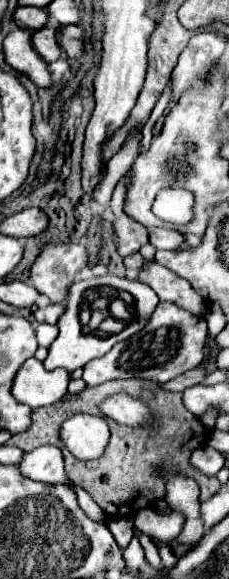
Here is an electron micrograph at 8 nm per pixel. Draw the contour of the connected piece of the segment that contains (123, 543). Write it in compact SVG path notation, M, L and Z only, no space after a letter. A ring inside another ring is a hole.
M116 517L116 519L110 519L108 521L108 529L112 531L112 535L114 535L114 539L116 539L116 543L124 549L124 547L128 547L128 543L132 541L132 527L134 527L134 523L132 523L132 519L130 517Z

